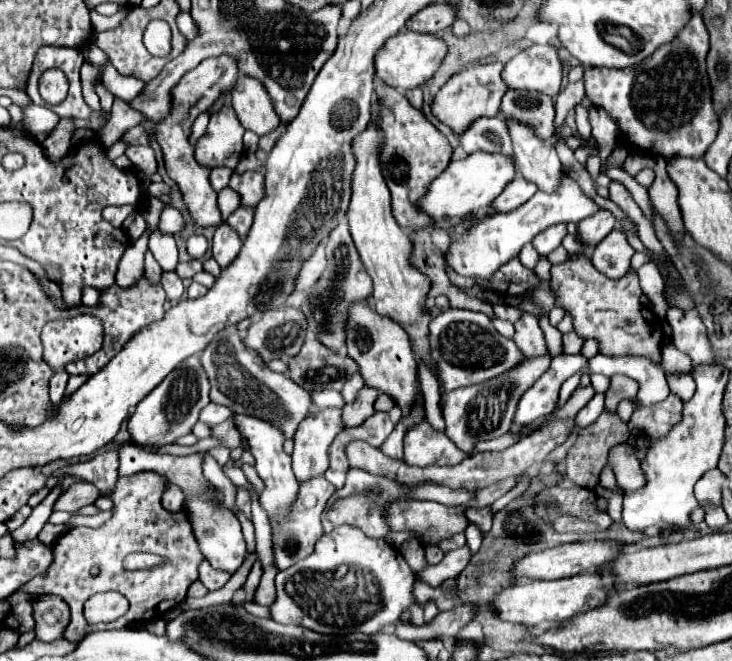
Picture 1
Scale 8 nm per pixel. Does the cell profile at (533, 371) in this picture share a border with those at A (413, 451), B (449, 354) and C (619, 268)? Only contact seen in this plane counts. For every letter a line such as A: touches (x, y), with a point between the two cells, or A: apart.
A: touches (455, 445)
B: touches (488, 380)
C: apart

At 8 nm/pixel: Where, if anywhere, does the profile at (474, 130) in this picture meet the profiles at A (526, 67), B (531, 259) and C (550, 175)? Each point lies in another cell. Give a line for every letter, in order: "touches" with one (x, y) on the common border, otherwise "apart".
A: apart
B: apart
C: touches (510, 136)

